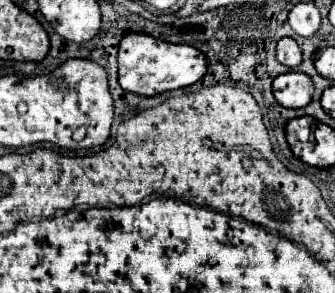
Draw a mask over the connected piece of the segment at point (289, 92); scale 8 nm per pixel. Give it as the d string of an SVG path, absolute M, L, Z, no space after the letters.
M283 73L273 81L273 95L279 105L299 109L307 107L311 103L313 87L311 87L311 77L303 73Z

